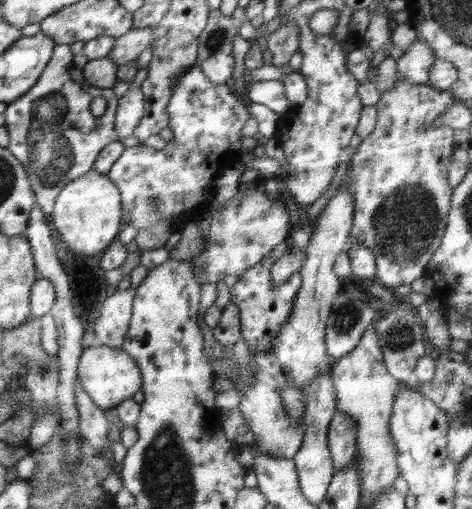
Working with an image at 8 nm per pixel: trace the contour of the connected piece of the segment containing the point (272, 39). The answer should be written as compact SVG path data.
M288 24L277 29L267 39L262 39L261 43L263 48L272 53L272 64L277 69L283 69L287 67L289 59L299 49L299 33L292 24Z

